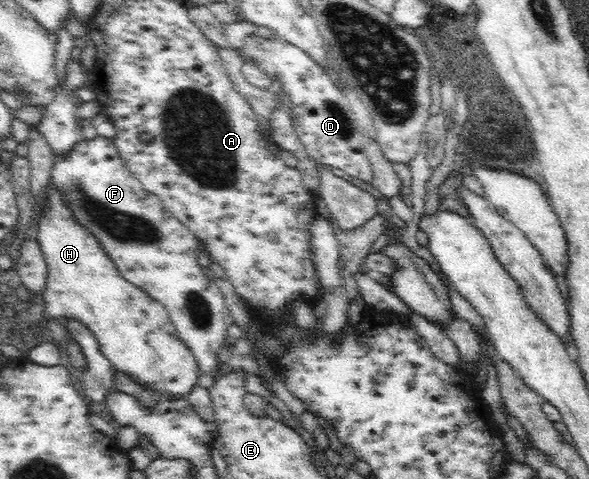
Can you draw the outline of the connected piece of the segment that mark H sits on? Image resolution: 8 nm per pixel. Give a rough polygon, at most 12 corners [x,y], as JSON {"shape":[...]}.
{"shape":[[47,185],[43,321],[72,317],[159,399],[198,363],[165,306],[120,275]]}

